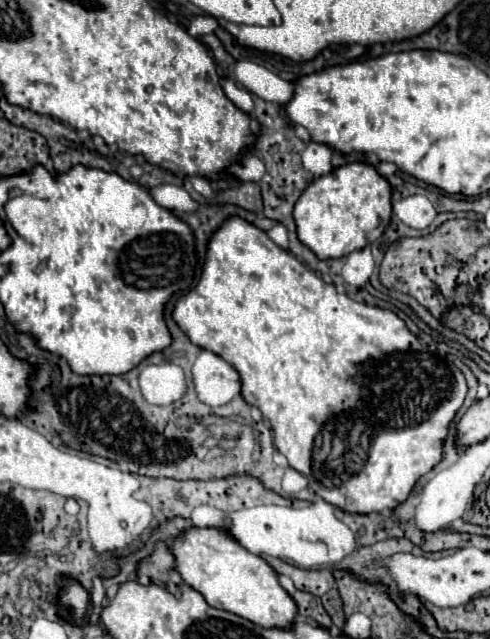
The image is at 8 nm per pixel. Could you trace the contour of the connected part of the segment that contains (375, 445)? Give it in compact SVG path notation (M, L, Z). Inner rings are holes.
M231 217L223 223L223 227L213 235L209 243L201 281L187 295L179 297L173 309L173 319L189 335L189 339L195 345L217 353L239 371L243 379L241 395L249 405L255 405L263 413L263 417L271 423L277 451L287 457L289 467L297 469L309 479L309 487L327 503L339 509L347 509L351 513L379 513L385 509L395 509L397 505L407 501L413 485L443 459L443 443L445 443L449 425L455 419L455 413L459 411L467 395L467 383L459 367L431 353L429 347L421 343L393 311L369 307L365 303L351 299L345 293L337 293L335 285L325 283L315 271L311 271L307 265L297 261L295 255L277 247L267 237L267 233L257 229L255 225L239 217Z

